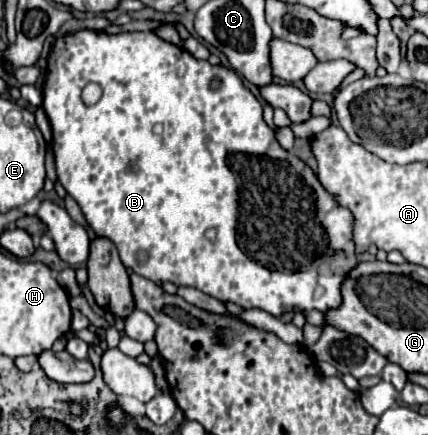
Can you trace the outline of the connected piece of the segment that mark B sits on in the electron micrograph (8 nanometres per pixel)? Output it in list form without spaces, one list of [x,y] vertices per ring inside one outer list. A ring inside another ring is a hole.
[[[78,30],[66,36],[58,36],[56,42],[52,44],[42,96],[44,96],[42,108],[52,126],[52,150],[54,150],[58,180],[66,188],[66,192],[78,202],[94,234],[104,236],[116,244],[120,252],[120,260],[126,268],[158,284],[168,280],[174,282],[176,286],[192,286],[202,290],[204,294],[214,296],[220,302],[230,300],[248,310],[260,308],[270,312],[272,316],[280,316],[290,310],[302,312],[312,308],[324,312],[330,308],[338,308],[342,304],[340,286],[348,276],[350,268],[354,268],[358,262],[354,242],[352,242],[352,222],[354,222],[352,214],[346,208],[342,208],[324,190],[316,174],[302,160],[298,160],[278,144],[274,130],[262,118],[260,100],[242,84],[240,76],[234,70],[224,66],[212,66],[208,60],[198,60],[184,48],[164,42],[162,38],[156,36],[156,32],[108,34],[98,30]],[[214,78],[220,80],[218,88],[210,86]],[[88,82],[100,84],[104,92],[94,106],[86,106],[80,98],[80,92]],[[210,226],[218,228],[214,240],[204,236],[204,230]],[[138,252],[146,252],[148,258],[144,262],[138,262],[136,258]]]

